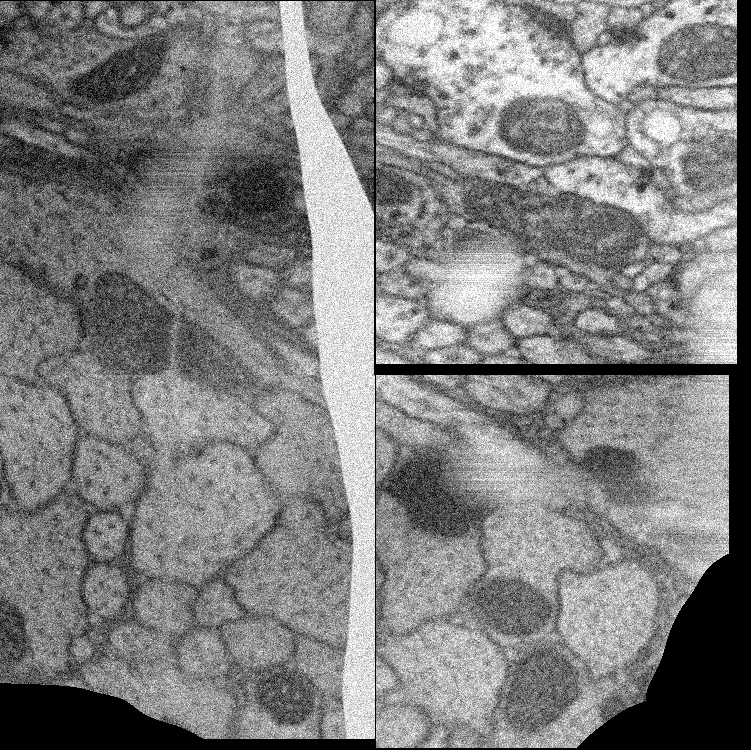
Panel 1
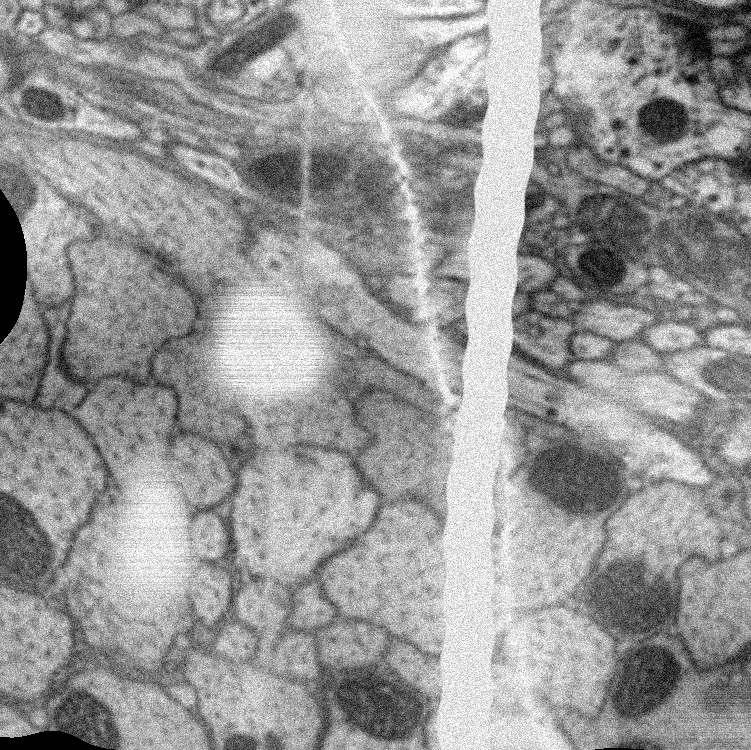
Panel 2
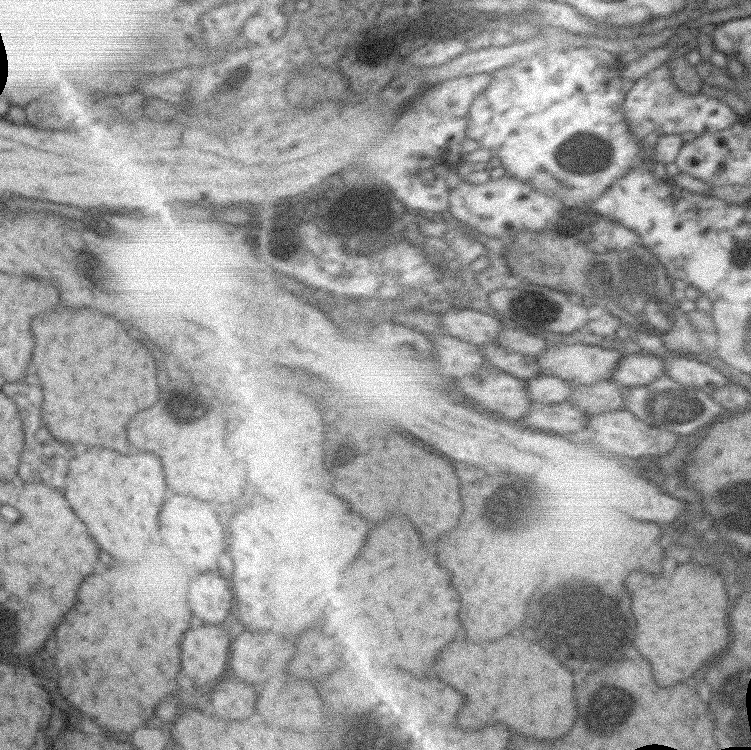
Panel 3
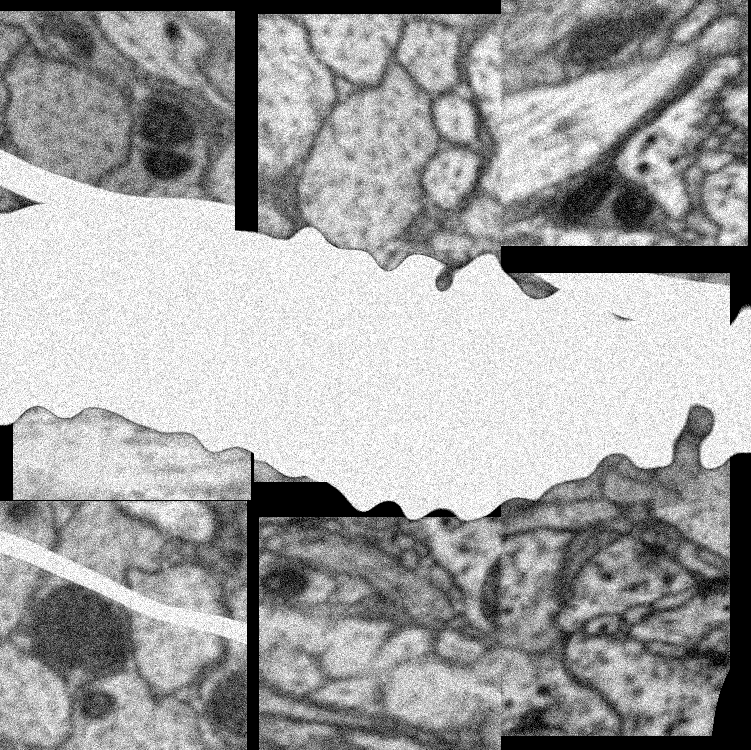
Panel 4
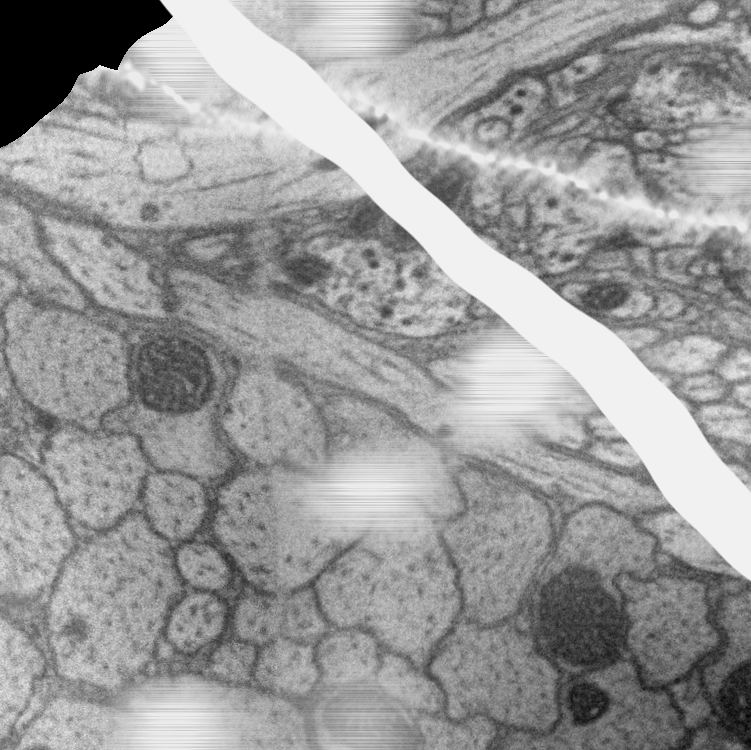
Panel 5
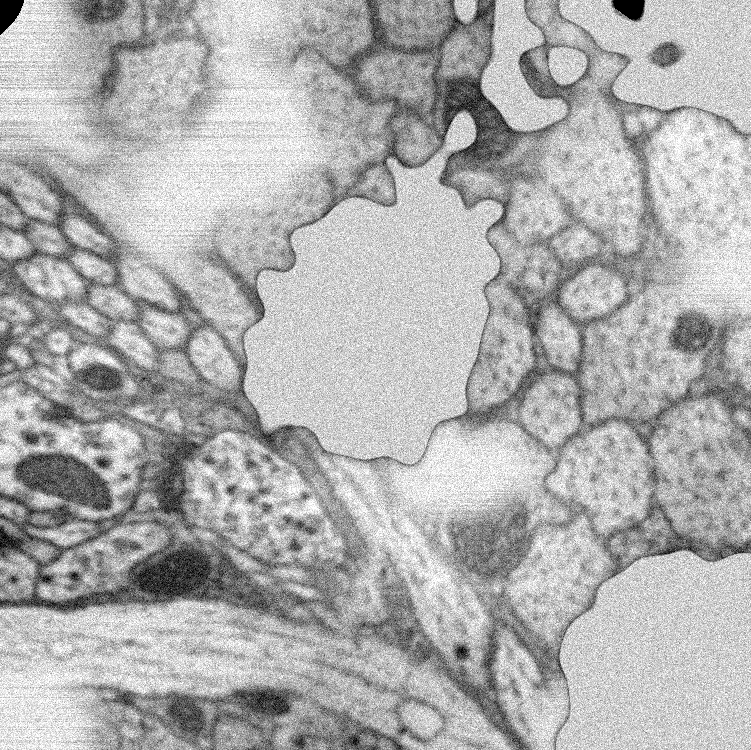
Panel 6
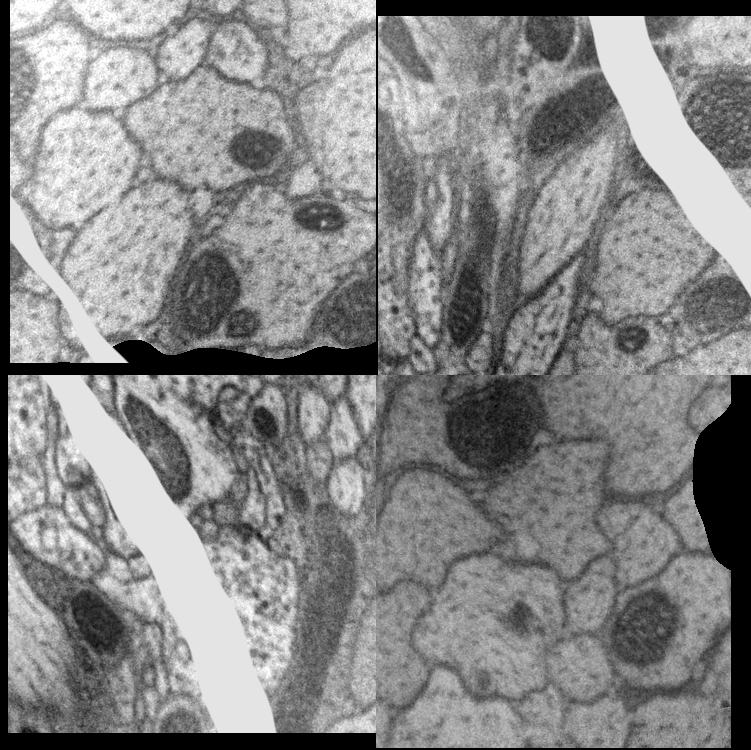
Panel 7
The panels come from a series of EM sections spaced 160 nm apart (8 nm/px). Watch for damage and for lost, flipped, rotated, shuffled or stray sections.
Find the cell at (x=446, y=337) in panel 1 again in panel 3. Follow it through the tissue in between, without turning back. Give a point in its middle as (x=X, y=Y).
(x=545, y=389)

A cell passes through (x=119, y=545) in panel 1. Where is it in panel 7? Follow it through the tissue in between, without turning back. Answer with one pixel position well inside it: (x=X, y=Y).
(x=180, y=55)

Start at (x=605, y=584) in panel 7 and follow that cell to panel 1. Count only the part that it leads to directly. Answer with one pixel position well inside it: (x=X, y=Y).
(x=336, y=673)

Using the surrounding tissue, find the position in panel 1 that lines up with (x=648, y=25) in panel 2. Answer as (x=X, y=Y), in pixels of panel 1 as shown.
(x=527, y=14)

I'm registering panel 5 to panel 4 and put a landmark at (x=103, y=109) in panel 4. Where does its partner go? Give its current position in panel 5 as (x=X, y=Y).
(x=107, y=366)

